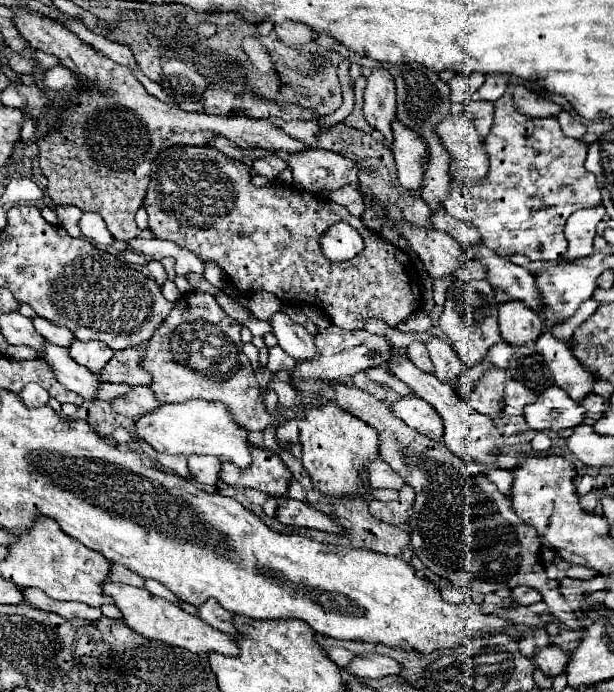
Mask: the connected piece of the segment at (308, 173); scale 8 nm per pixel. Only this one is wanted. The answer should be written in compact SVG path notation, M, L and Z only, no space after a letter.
M311 148L307 152L287 156L293 172L293 186L305 192L335 190L345 184L355 184L359 164L339 156L337 152Z

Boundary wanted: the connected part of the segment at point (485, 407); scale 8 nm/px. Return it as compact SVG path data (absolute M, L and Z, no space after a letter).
M491 368L481 376L475 388L469 392L469 404L487 416L499 416L503 408L503 384L507 380L507 372L501 368Z

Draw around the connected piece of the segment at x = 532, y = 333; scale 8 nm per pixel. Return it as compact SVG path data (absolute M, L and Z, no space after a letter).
M507 300L499 304L499 328L505 342L521 346L529 340L537 340L543 320L523 302Z

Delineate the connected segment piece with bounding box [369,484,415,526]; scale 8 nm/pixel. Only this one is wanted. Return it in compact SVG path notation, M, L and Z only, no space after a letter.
M405 484L401 490L399 490L399 498L395 502L379 502L379 500L369 500L369 512L387 522L387 524L393 524L393 526L403 526L407 524L409 520L409 514L411 514L411 506L413 506L413 498L415 498L415 492L409 484Z

